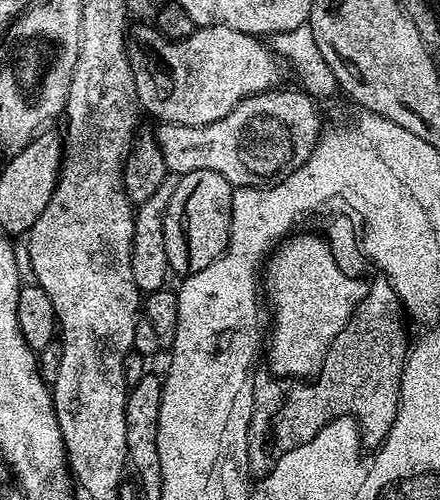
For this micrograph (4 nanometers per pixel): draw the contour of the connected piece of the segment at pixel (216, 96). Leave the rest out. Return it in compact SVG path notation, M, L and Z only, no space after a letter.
M207 26L206 28L198 27L190 36L182 40L169 40L156 27L132 29L131 39L127 44L129 53L129 65L133 71L133 81L135 82L135 90L137 91L137 102L142 109L145 108L154 116L154 121L164 122L167 124L178 124L179 126L207 126L211 122L219 122L223 118L227 118L227 114L231 114L231 110L235 110L235 106L239 106L239 102L243 102L248 96L254 96L260 92L268 92L276 89L277 84L281 80L282 61L276 52L264 39L252 36L246 32L239 30L231 30L231 26Z

